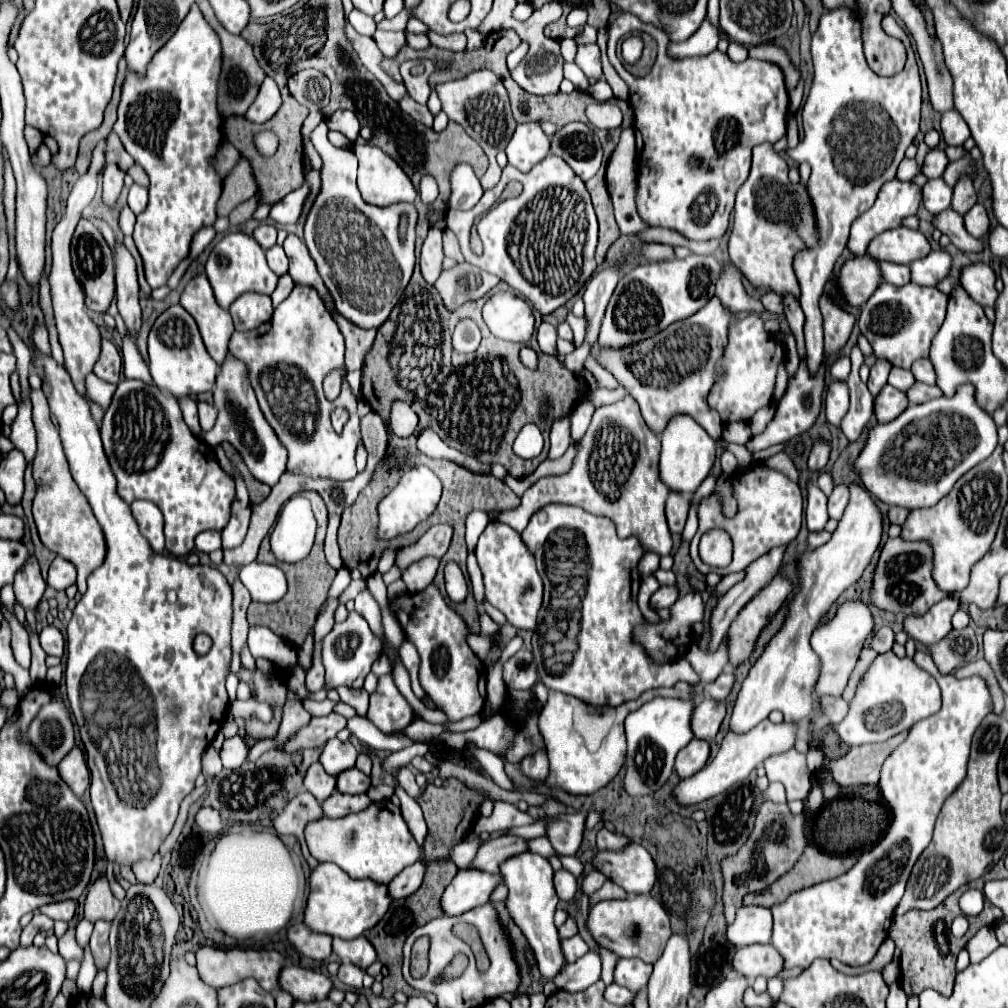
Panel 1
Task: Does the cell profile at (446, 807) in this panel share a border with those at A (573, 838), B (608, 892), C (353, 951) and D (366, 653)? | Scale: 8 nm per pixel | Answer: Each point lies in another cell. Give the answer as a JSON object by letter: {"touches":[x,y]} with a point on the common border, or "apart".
{"A":"apart","B":"apart","C":{"touches":[372,945]},"D":"apart"}

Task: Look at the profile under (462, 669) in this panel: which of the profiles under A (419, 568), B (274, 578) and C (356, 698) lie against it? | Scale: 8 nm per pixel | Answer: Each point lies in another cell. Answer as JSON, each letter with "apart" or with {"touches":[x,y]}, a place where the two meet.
{"A":{"touches":[421,589]},"B":"apart","C":"apart"}

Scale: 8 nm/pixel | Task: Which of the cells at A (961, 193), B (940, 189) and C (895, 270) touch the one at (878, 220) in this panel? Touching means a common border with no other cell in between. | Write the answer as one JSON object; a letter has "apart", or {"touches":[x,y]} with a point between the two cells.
{"A":"apart","B":{"touches":[922,194]},"C":"apart"}

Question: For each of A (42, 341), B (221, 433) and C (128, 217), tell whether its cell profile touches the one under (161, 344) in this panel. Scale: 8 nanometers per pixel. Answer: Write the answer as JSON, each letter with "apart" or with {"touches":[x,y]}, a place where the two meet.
{"A":"apart","B":{"touches":[215,379]},"C":"apart"}

